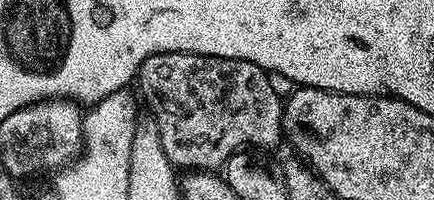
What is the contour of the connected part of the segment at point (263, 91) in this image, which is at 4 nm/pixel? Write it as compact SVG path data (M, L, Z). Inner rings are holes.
M163 52L146 58L138 73L139 84L144 91L145 102L156 108L154 119L160 131L162 150L177 169L220 170L232 155L247 149L247 144L256 148L272 148L282 140L284 104L282 98L274 94L268 73L257 64L193 52Z

